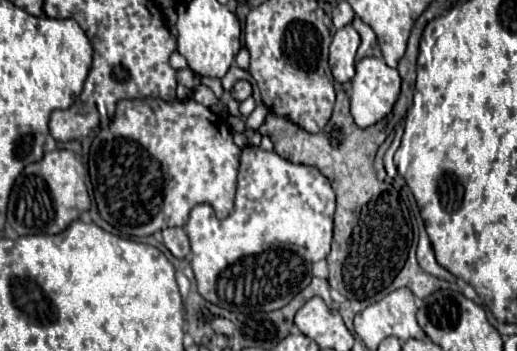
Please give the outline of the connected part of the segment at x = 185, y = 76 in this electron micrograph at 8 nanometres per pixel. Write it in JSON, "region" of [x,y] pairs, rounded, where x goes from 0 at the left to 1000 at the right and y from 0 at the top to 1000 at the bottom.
{"region":[[[366,194],[342,202],[344,234],[373,256],[387,239],[387,225]]]}

